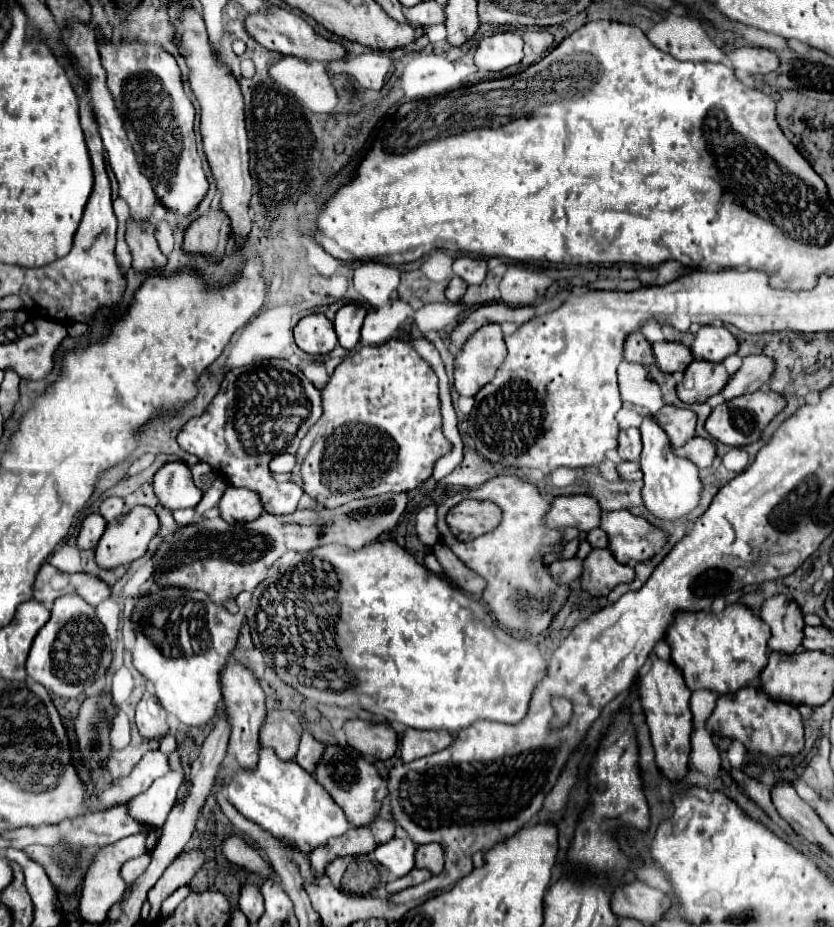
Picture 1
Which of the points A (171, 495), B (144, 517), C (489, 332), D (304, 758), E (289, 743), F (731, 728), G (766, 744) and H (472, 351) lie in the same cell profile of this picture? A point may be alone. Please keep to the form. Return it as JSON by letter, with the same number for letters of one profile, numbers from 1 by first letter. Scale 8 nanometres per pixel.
{"A":1,"B":2,"C":3,"D":4,"E":5,"F":6,"G":6,"H":3}

